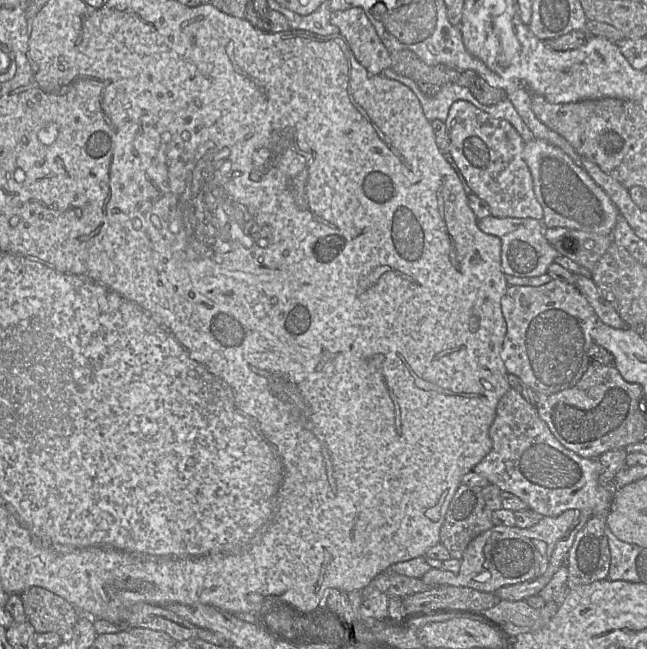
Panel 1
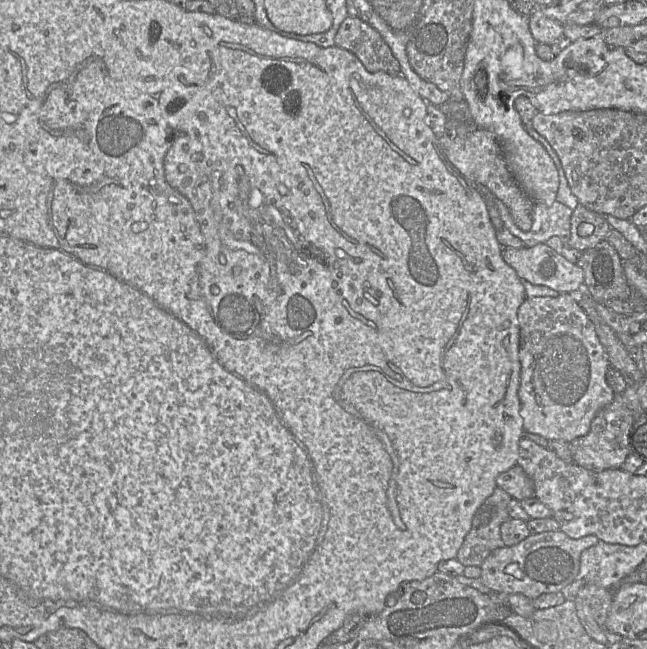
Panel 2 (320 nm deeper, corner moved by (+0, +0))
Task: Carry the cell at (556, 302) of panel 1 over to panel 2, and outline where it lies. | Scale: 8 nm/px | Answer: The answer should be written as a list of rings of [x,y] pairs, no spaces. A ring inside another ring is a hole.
[[[560,293],[555,297],[526,297],[518,309],[517,318],[520,362],[518,397],[523,429],[547,440],[566,442],[586,435],[596,414],[615,397],[606,381],[610,363],[593,323],[576,301],[576,295],[569,293]]]

